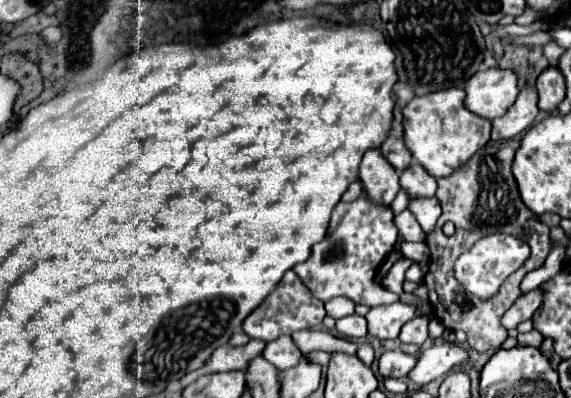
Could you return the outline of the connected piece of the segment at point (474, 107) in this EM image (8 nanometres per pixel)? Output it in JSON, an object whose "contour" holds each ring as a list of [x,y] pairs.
{"contour":[[[480,70],[466,82],[466,108],[492,120],[502,116],[514,104],[518,92],[518,74],[514,70]]]}

